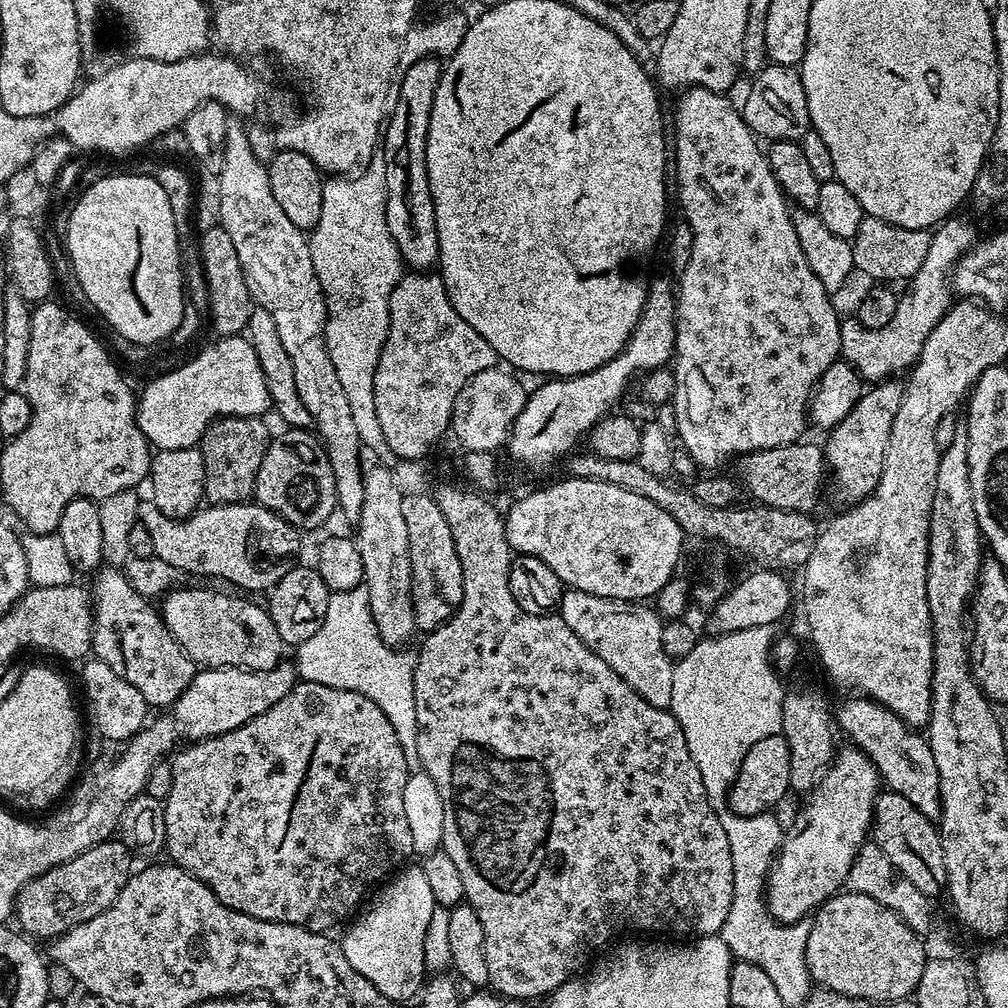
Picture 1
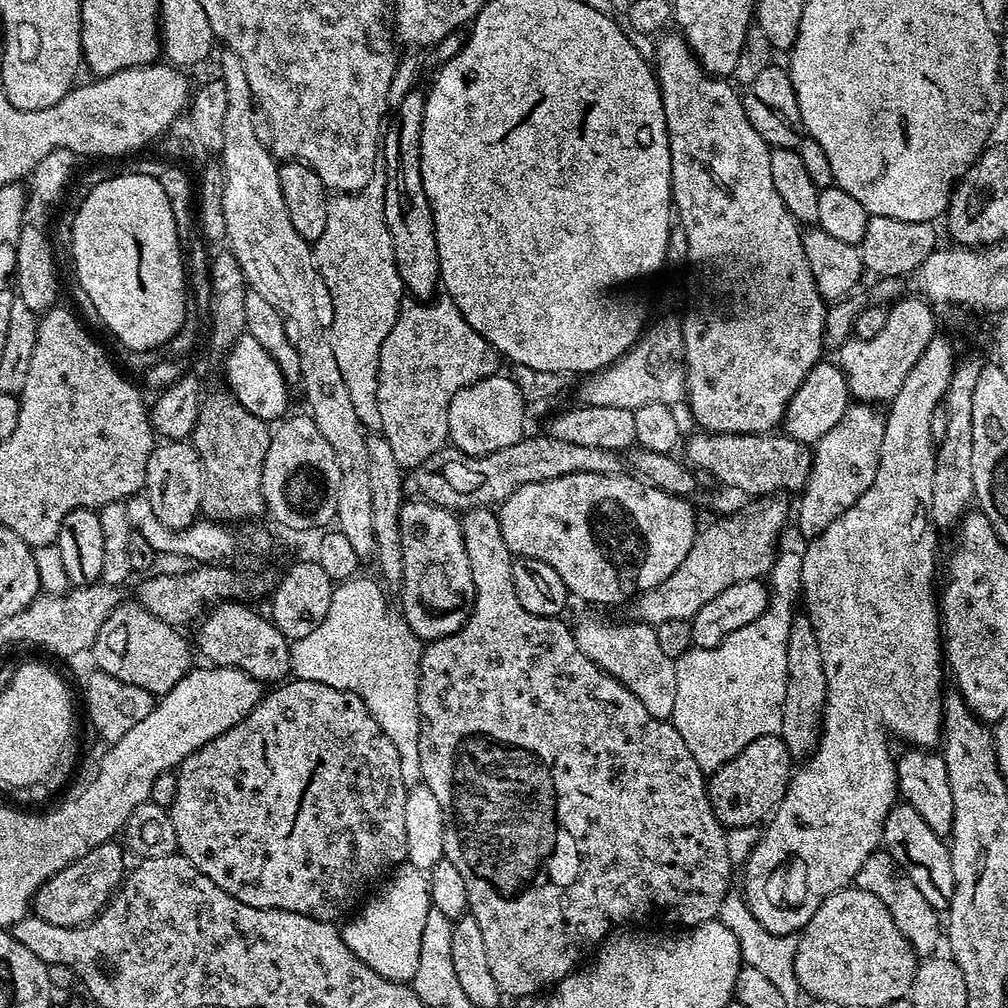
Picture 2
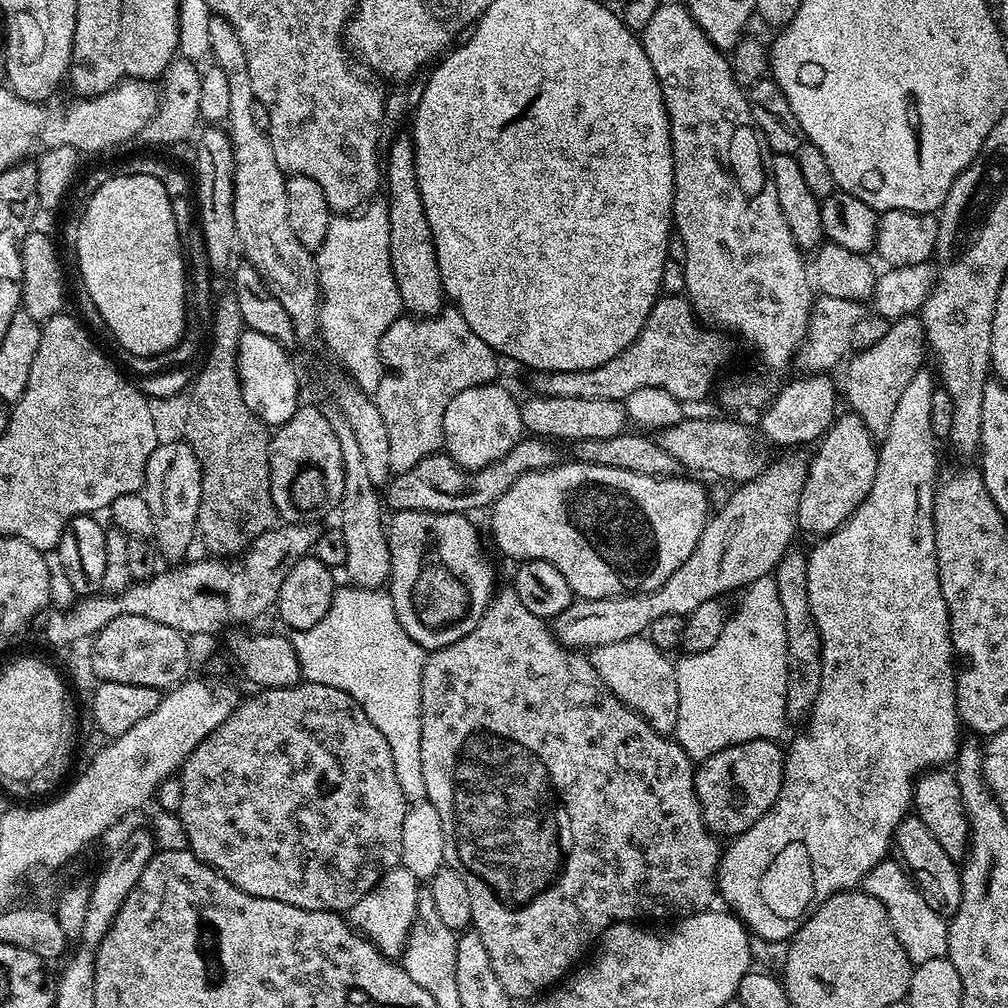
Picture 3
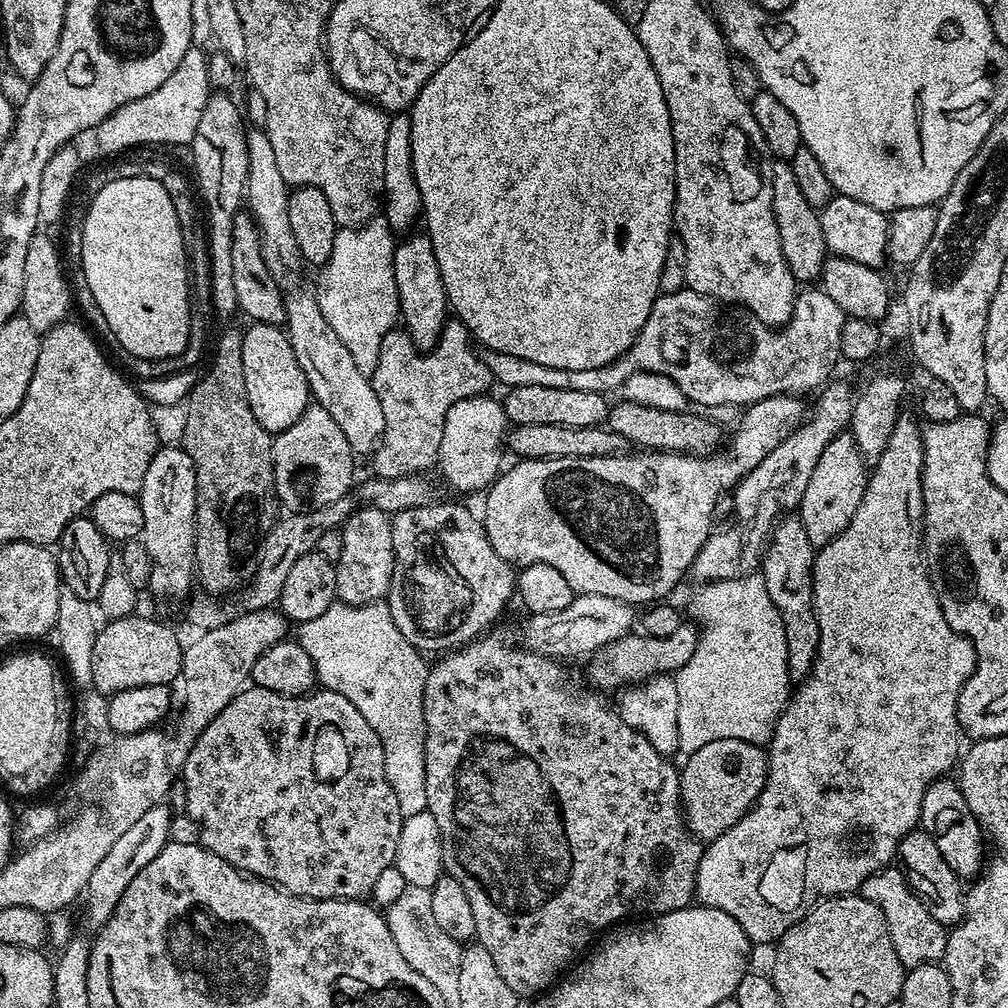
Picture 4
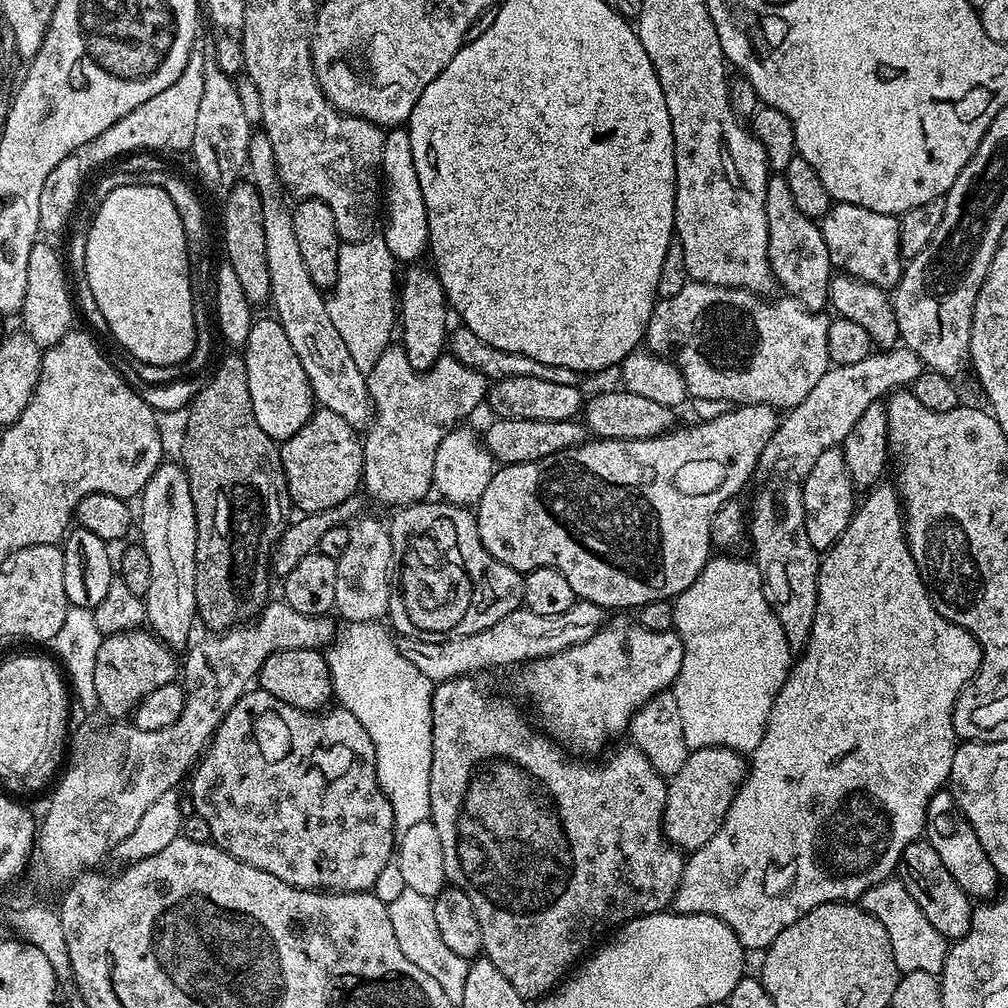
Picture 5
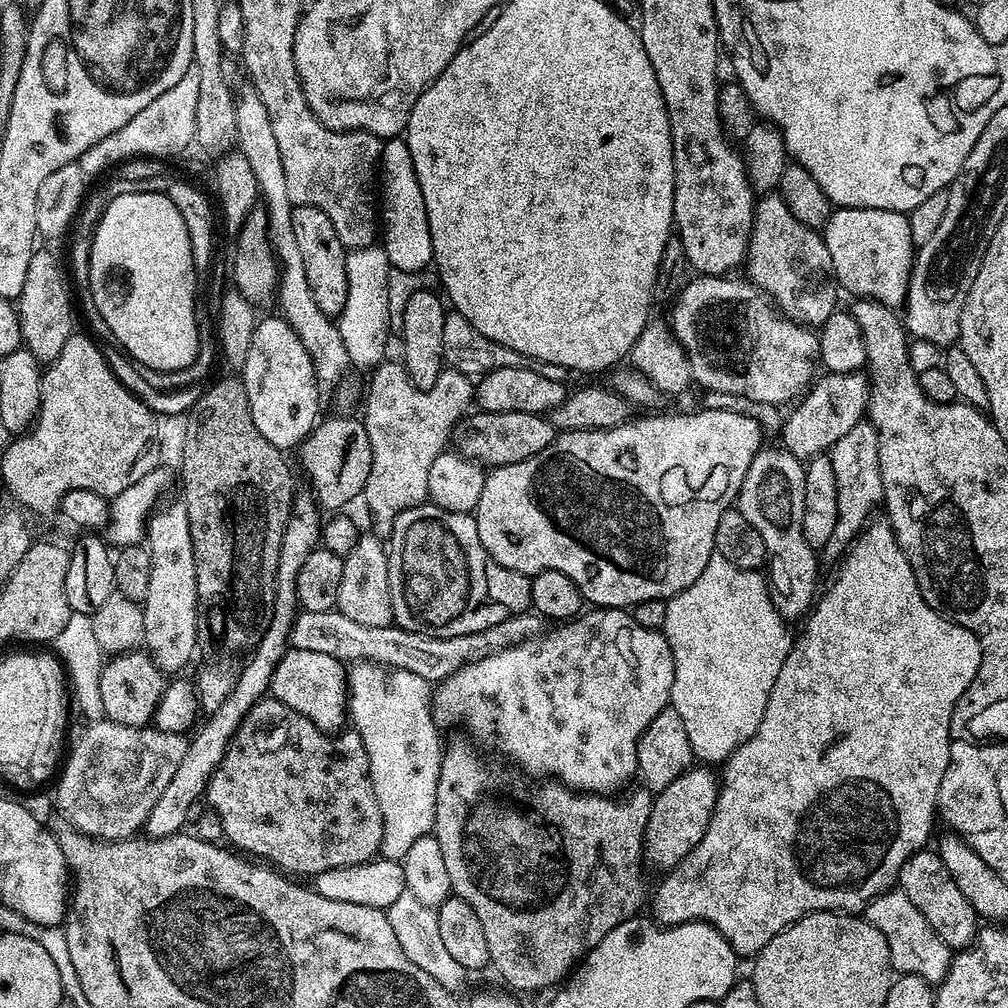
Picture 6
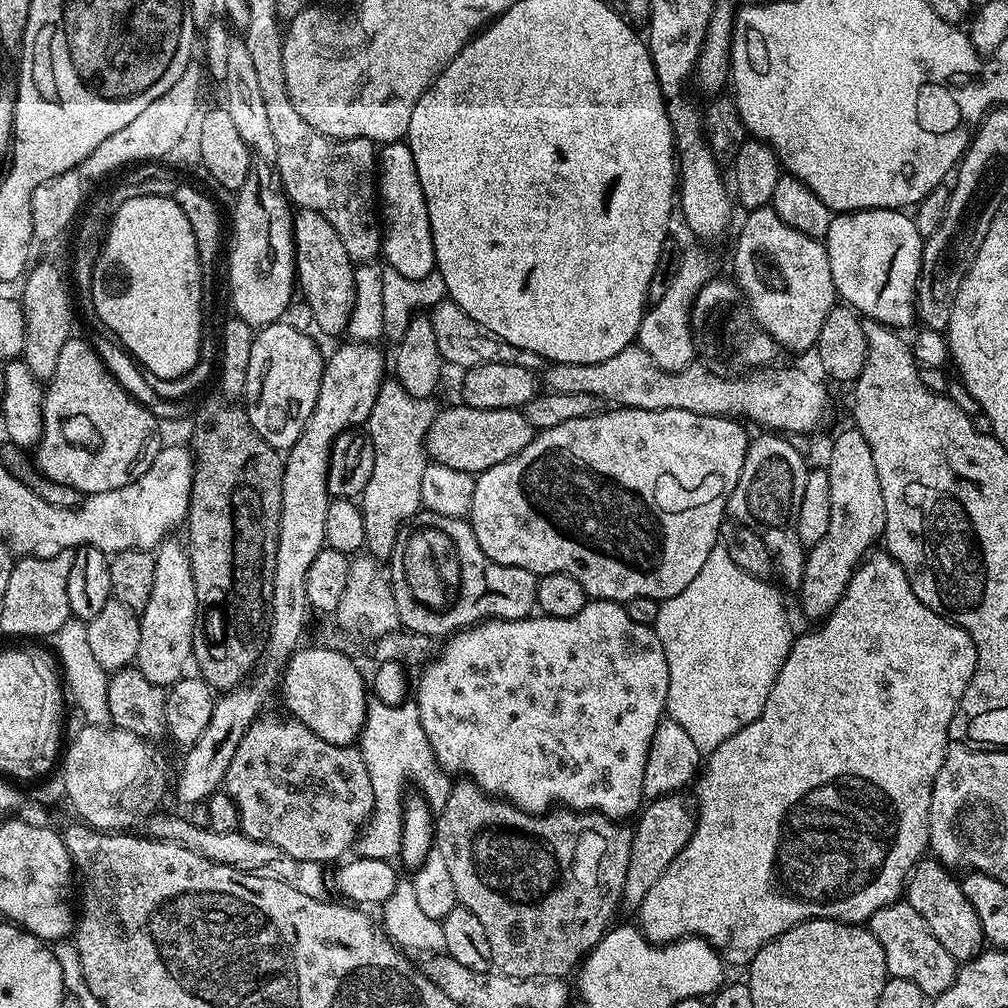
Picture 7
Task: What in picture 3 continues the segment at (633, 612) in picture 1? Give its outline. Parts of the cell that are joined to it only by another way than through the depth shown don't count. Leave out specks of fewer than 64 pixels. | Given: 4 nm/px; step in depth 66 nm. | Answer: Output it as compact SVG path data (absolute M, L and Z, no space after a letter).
M631 636L613 644L600 644L587 653L602 682L630 710L634 710L654 730L675 733L678 722L678 678L676 665L644 636Z

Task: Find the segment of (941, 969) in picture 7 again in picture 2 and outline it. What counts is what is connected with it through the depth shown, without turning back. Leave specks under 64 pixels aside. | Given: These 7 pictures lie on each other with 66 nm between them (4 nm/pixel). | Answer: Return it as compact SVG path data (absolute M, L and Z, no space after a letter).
M877 850L862 862L862 870L858 870L854 881L855 887L866 890L866 894L874 894L890 910L890 918L894 920L894 926L902 934L912 951L917 957L927 958L937 951L942 944L942 916L926 898L922 898L922 890L910 882L910 878L904 875L896 863L890 858L890 854L883 850Z

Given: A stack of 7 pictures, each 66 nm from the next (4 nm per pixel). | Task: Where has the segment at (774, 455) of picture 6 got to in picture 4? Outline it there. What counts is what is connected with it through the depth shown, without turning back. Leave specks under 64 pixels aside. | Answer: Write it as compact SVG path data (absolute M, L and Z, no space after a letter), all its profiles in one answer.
M798 518L781 519L770 537L770 551L762 561L762 575L766 590L770 590L770 602L778 606L778 614L786 630L788 647L788 674L793 681L803 682L812 673L812 664L818 650L818 622L812 593L812 562L814 549L806 530Z

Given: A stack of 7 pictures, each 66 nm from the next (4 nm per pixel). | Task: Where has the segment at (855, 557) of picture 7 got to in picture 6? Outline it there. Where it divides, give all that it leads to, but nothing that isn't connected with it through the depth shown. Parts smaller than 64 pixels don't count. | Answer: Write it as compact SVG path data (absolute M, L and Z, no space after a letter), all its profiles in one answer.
M868 419L860 420L830 450L834 478L838 482L838 523L834 526L834 534L830 542L822 549L822 556L833 562L839 561L848 551L853 540L868 527L873 519L872 511L879 509L884 503L884 487L882 486L882 470L878 462L878 430Z

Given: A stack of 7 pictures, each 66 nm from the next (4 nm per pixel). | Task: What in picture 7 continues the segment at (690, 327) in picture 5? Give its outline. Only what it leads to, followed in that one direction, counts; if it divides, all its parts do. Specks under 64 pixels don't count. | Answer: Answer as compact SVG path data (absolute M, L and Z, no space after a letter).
M713 278L709 284L702 286L690 309L699 359L719 376L743 376L753 370L767 369L775 361L772 359L778 351L776 341L752 316L735 283L731 279L720 279Z

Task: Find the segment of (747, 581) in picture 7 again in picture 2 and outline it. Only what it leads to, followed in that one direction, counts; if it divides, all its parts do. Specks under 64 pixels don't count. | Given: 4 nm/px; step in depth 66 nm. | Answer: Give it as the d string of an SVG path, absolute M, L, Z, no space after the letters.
M788 552L779 557L784 585L771 593L767 612L750 626L734 630L718 646L693 646L676 661L676 693L671 724L682 734L686 750L694 754L705 774L713 774L744 747L763 735L777 735L782 726L782 702L786 698L786 642L790 638L792 606L801 595L800 556Z

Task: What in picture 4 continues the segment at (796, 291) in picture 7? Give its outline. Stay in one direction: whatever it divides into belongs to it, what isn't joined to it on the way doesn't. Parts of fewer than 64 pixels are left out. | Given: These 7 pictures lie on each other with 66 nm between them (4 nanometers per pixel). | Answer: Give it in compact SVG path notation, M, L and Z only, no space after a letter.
M776 162L770 168L772 178L772 205L774 206L774 222L778 222L778 238L782 242L782 254L797 282L815 281L824 268L828 247L822 238L820 213L806 202L798 182L794 178L791 163Z

